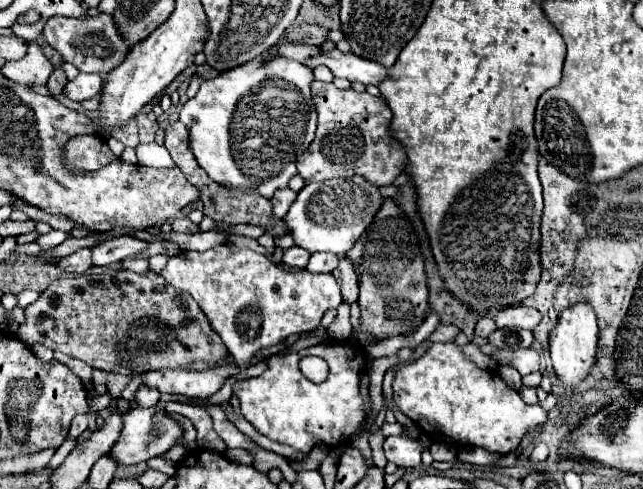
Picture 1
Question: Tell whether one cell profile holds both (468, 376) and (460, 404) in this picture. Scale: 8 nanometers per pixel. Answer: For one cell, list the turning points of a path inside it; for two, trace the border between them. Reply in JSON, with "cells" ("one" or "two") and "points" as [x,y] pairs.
{"cells":"one","points":[[465,391]]}

